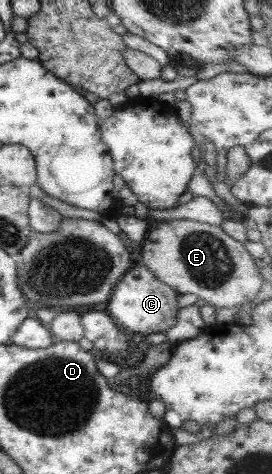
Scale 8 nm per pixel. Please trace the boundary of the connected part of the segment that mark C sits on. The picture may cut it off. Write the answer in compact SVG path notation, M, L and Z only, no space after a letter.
M140 262L135 267L126 271L122 280L116 283L111 298L106 303L105 311L118 325L132 332L148 335L154 332L164 333L176 325L179 314L178 296L176 290L168 284L158 280L144 263Z

